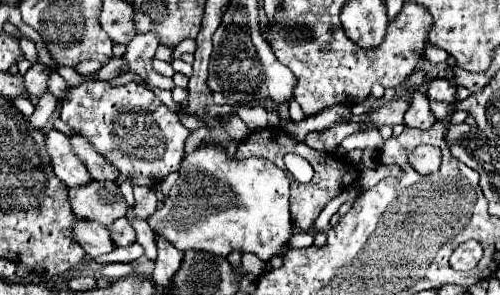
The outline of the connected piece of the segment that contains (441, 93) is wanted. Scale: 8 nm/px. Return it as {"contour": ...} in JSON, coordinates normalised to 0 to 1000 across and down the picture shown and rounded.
{"contour":[[[858,264],[854,292],[858,292],[858,332],[870,332],[870,339],[882,339],[882,346],[894,346],[894,353],[914,346],[914,332],[910,332],[914,298],[898,271]]]}

